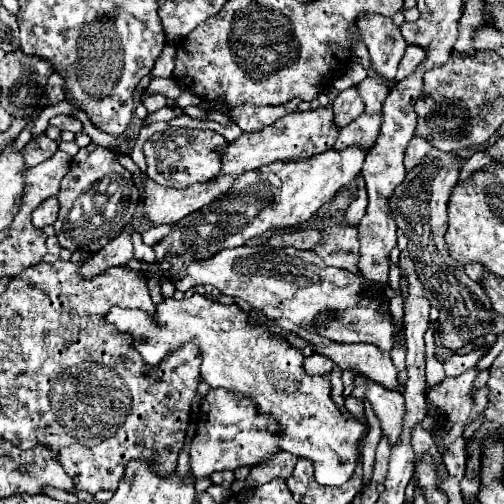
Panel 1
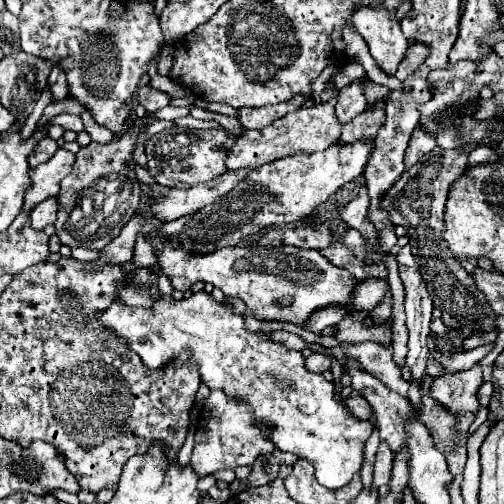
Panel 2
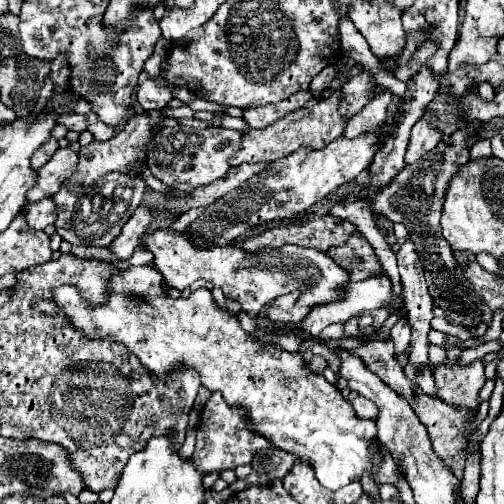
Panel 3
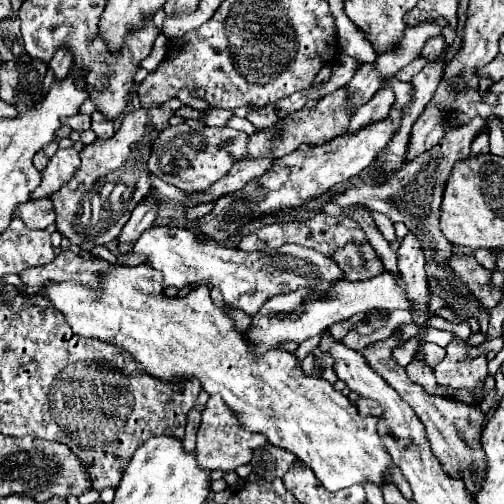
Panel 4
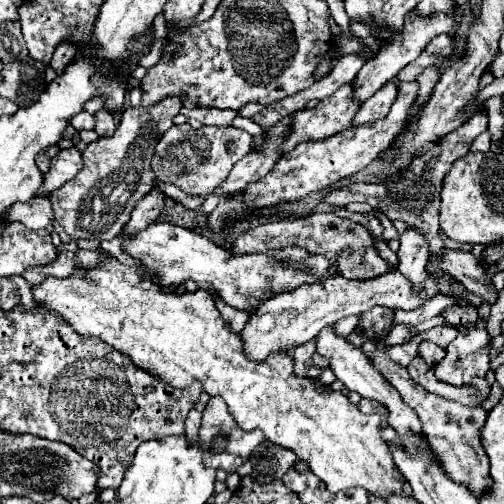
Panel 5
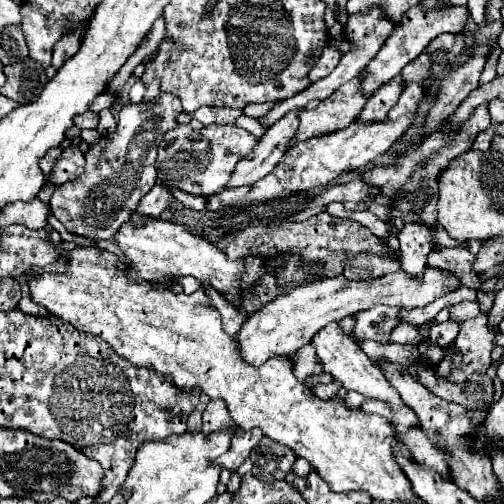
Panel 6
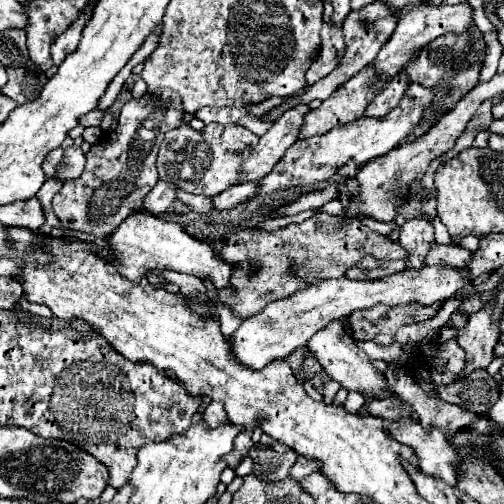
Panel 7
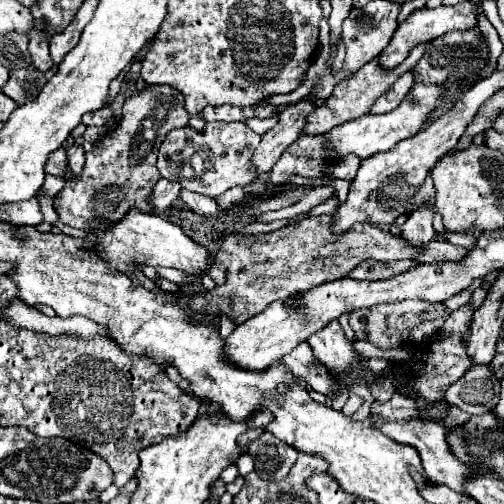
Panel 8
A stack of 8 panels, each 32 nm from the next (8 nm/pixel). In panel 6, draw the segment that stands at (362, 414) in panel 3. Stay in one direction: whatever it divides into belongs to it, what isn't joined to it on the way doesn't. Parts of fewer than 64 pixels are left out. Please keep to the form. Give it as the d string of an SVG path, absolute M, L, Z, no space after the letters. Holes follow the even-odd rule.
M364 400L364 404L360 406L360 410L364 410L364 413L380 414L380 416L384 416L384 418L392 420L392 410L390 410L390 408L388 408L388 404L384 404L382 400Z

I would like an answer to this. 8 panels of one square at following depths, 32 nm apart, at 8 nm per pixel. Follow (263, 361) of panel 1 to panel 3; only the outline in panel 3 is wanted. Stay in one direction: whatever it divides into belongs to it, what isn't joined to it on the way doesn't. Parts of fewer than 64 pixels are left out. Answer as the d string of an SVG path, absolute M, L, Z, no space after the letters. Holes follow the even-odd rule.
M146 264L138 268L126 268L110 276L108 298L100 306L88 304L80 288L72 284L54 288L52 300L80 334L92 338L110 338L118 344L124 344L128 352L136 354L140 364L152 374L164 376L172 370L198 372L204 388L210 392L220 392L230 406L246 410L246 424L252 432L266 436L276 448L292 452L302 462L310 464L324 488L332 492L340 490L350 482L360 482L364 472L370 472L372 478L376 478L384 460L380 450L382 444L376 436L376 420L358 418L352 404L342 396L340 390L336 390L336 386L326 382L322 374L310 374L304 368L304 360L298 352L286 352L278 346L262 346L260 340L244 332L234 314L214 304L208 288L198 288L188 298L170 298L162 292L160 282L160 272Z

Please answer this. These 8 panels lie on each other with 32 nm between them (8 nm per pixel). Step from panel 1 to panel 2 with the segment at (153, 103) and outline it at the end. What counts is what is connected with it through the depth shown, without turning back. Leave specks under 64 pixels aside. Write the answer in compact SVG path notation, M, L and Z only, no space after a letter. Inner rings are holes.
M144 84L138 88L138 104L142 104L146 108L146 112L156 112L160 108L164 108L170 102L170 96L162 90L152 88L152 84Z

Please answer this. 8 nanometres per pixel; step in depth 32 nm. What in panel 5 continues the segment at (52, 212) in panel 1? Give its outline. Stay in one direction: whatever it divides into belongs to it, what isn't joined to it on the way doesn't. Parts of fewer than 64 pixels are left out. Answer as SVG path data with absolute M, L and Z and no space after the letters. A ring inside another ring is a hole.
M40 196L32 198L30 202L24 202L24 204L14 204L12 212L8 212L8 222L20 220L30 230L46 228L52 218L54 218L54 214L52 214L50 200L40 198Z

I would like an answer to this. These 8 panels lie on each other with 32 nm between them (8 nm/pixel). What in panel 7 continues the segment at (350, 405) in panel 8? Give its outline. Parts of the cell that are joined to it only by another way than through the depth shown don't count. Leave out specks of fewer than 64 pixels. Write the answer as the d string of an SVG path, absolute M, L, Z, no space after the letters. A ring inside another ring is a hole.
M349 391L344 409L349 413L356 413L365 403L364 396L356 391Z

